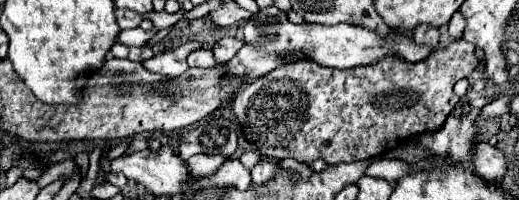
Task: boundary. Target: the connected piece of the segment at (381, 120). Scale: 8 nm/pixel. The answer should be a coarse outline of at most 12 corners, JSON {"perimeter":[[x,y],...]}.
{"perimeter":[[467,41],[285,63],[233,101],[273,159],[351,163],[437,131]]}

